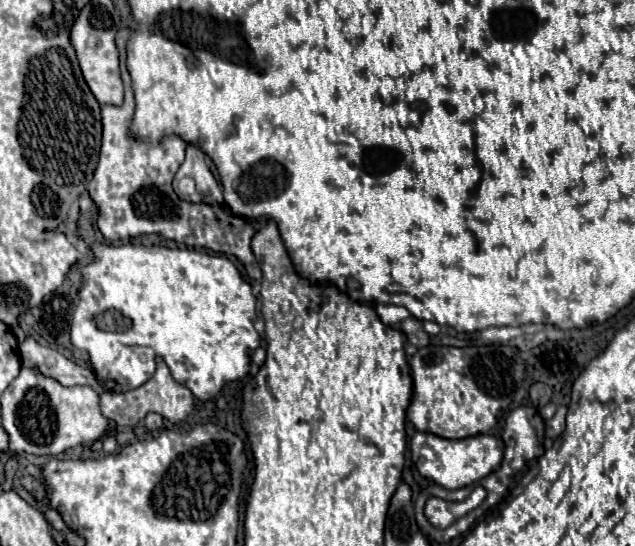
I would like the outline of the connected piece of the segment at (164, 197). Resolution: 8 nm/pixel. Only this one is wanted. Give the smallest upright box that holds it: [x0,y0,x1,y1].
[88,27,262,281]

